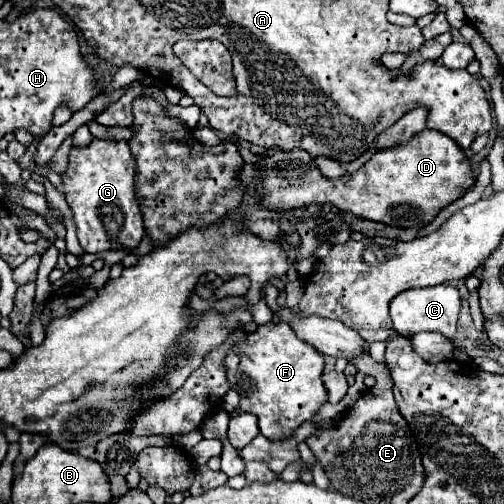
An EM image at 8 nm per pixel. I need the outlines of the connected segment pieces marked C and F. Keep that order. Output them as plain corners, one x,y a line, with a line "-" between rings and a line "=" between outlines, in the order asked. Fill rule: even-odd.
447,283
433,285
427,289
407,289
405,293
399,293
391,301
391,319
393,319
395,331
405,337
421,333
421,331
439,331
447,335
449,339
453,339
455,329
457,329
459,307
461,307
459,291
=
285,321
265,323
257,331
247,333
245,343
237,343
225,357
225,369
231,389
241,395
239,409
257,417
259,431
269,441
289,439
327,401
327,391
321,381
323,355
309,347
309,343
301,343

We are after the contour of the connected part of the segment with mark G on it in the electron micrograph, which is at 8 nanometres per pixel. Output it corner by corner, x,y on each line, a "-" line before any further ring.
93,137
87,147
71,149
69,165
61,173
61,183
77,227
77,239
85,253
99,253
107,249
131,251
139,245
145,227
133,191
135,175
137,165
127,141

